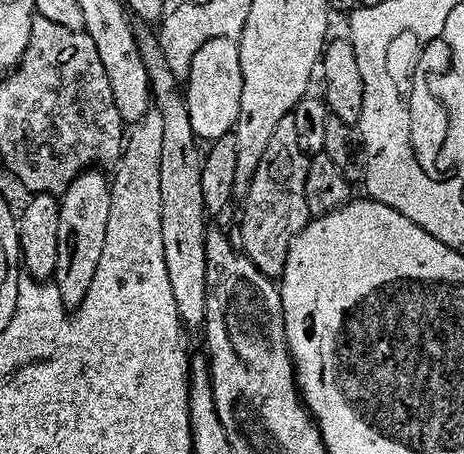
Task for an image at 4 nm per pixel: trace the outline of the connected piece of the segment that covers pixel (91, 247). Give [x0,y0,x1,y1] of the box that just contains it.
[55,170,113,308]

